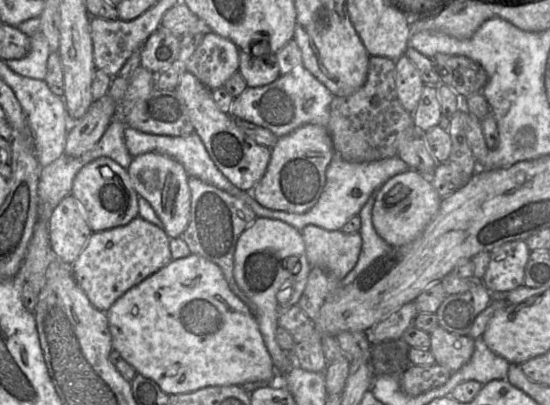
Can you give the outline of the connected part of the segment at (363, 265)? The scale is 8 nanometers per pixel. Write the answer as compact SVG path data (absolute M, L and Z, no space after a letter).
M380 188L374 191L360 210L361 218L359 233L362 237L362 248L355 267L341 281L342 286L351 284L371 263L382 256L389 244L376 232L372 222L372 210Z

